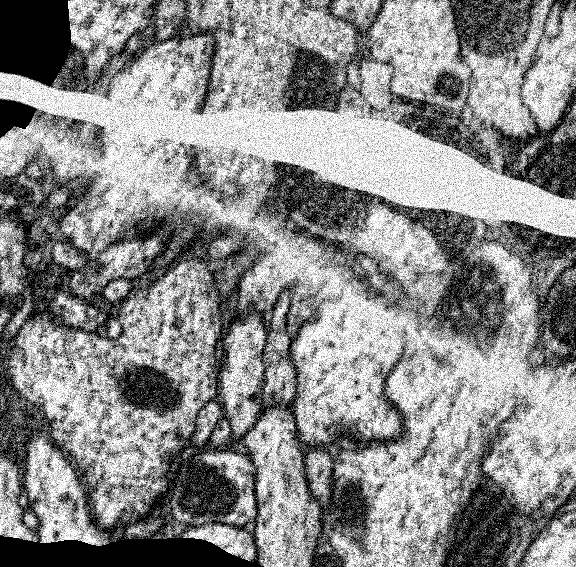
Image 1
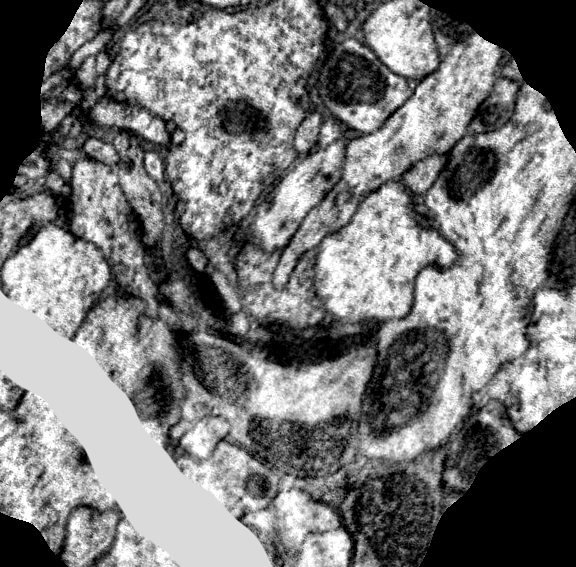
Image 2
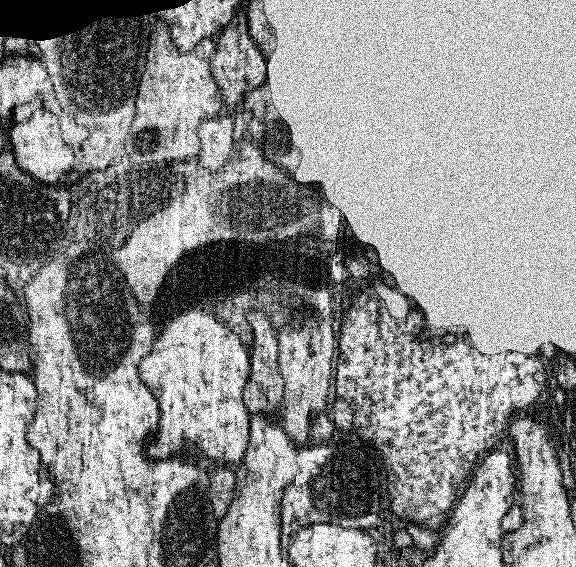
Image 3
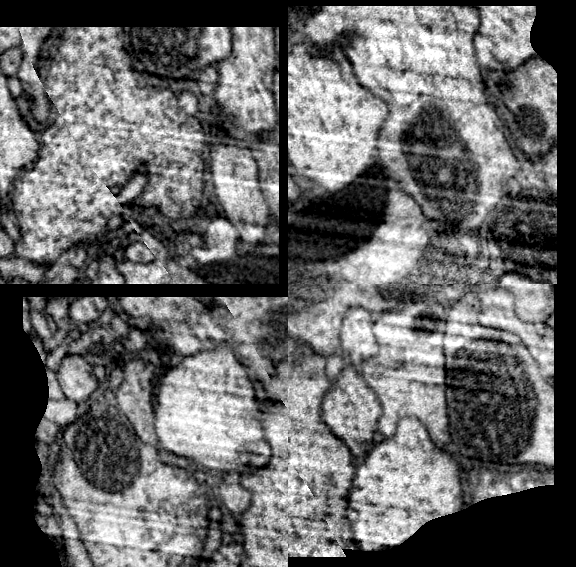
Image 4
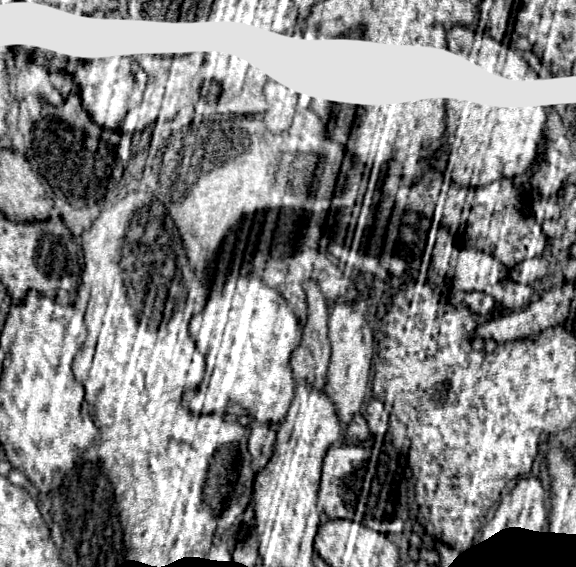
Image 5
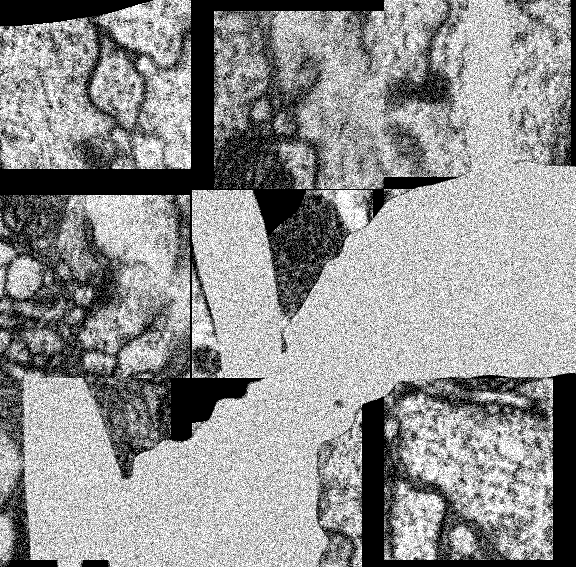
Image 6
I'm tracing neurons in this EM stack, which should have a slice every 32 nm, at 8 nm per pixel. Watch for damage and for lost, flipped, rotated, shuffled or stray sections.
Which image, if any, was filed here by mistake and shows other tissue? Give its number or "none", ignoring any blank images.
none

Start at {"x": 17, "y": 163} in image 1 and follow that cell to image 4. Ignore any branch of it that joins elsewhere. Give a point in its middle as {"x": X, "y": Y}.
{"x": 78, "y": 381}

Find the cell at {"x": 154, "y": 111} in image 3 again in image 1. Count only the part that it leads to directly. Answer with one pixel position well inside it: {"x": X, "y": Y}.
{"x": 417, "y": 34}

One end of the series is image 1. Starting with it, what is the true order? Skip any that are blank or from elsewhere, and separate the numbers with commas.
1, 2, 5, 3, 6, 4

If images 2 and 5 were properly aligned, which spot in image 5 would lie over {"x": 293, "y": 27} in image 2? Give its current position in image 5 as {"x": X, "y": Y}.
{"x": 451, "y": 508}

